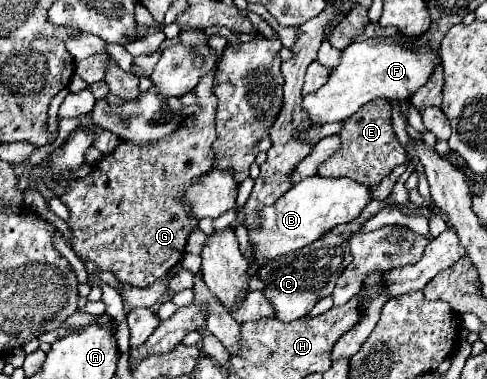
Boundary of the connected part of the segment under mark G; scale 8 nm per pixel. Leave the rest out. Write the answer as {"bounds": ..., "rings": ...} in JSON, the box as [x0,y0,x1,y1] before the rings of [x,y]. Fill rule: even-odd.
{"bounds":[60,70,216,288],"rings":[[[214,70],[200,78],[198,86],[192,90],[196,94],[196,104],[200,110],[196,114],[184,116],[184,122],[172,132],[168,138],[156,142],[156,146],[136,146],[134,142],[122,142],[112,154],[102,156],[102,160],[92,168],[92,172],[84,178],[72,178],[66,184],[66,192],[60,200],[68,206],[70,218],[66,220],[72,230],[72,248],[80,258],[94,262],[100,270],[112,272],[120,282],[146,288],[156,280],[170,274],[170,270],[182,260],[186,240],[192,230],[198,228],[198,220],[192,218],[188,206],[184,206],[184,190],[196,178],[208,174],[214,168],[214,150],[212,144],[216,140],[214,114],[216,114],[216,96],[212,94]]]}

